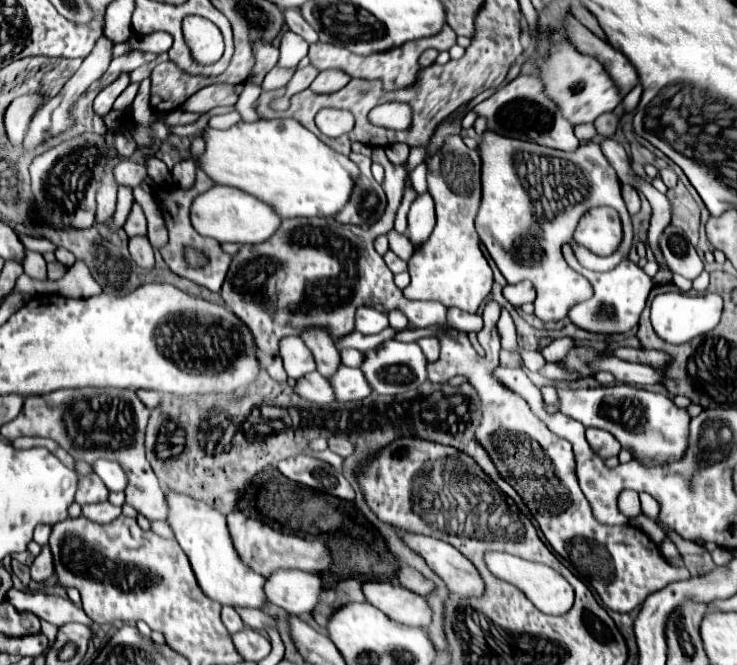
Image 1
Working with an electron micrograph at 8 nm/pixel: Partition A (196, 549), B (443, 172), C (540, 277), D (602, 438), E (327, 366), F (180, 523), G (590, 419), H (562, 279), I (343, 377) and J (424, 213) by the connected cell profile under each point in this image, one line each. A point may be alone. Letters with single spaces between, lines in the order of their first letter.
A F
B
C H
D
E
G
I
J

